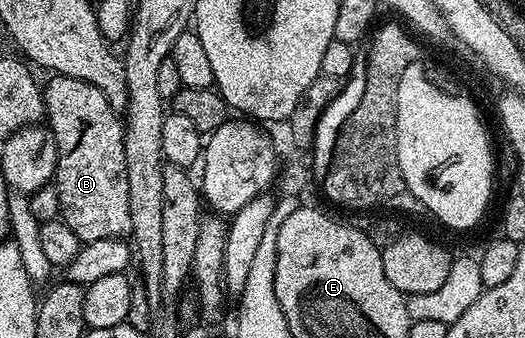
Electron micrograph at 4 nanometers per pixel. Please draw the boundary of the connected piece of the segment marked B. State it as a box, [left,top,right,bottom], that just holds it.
[42,76,131,242]

